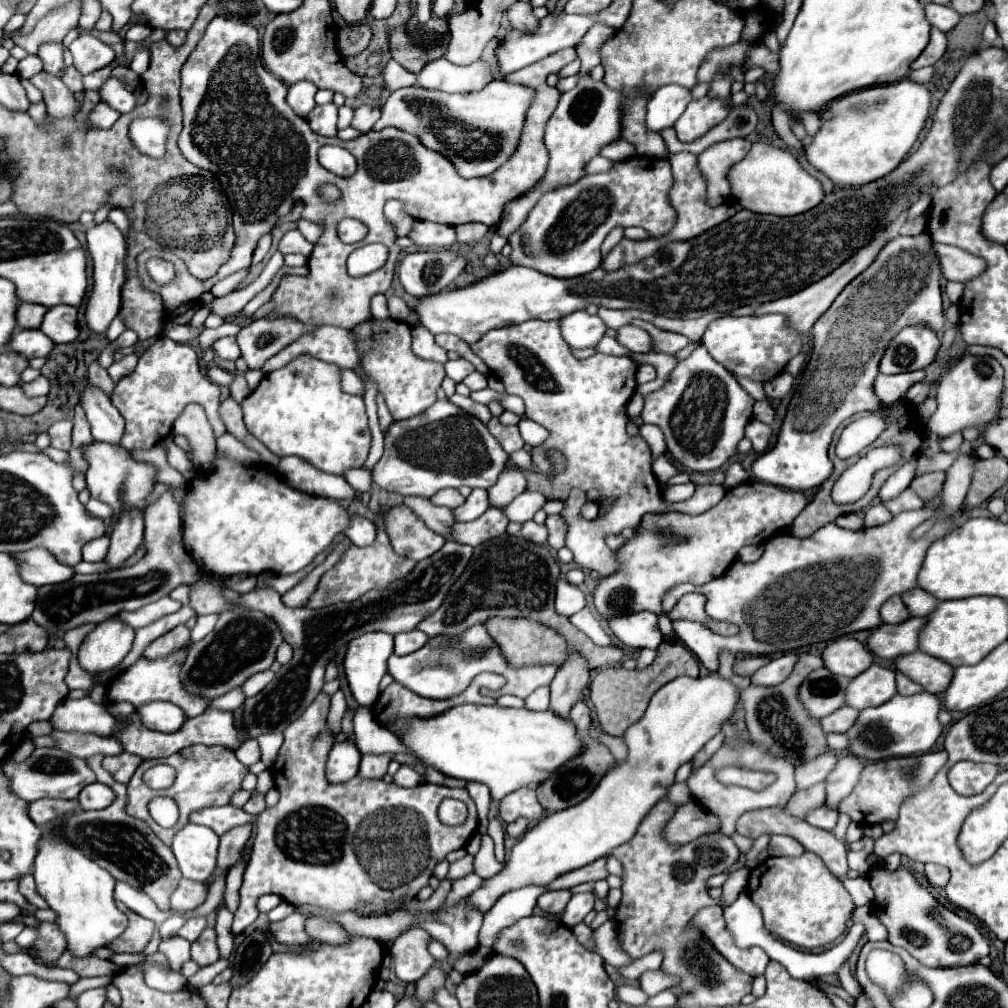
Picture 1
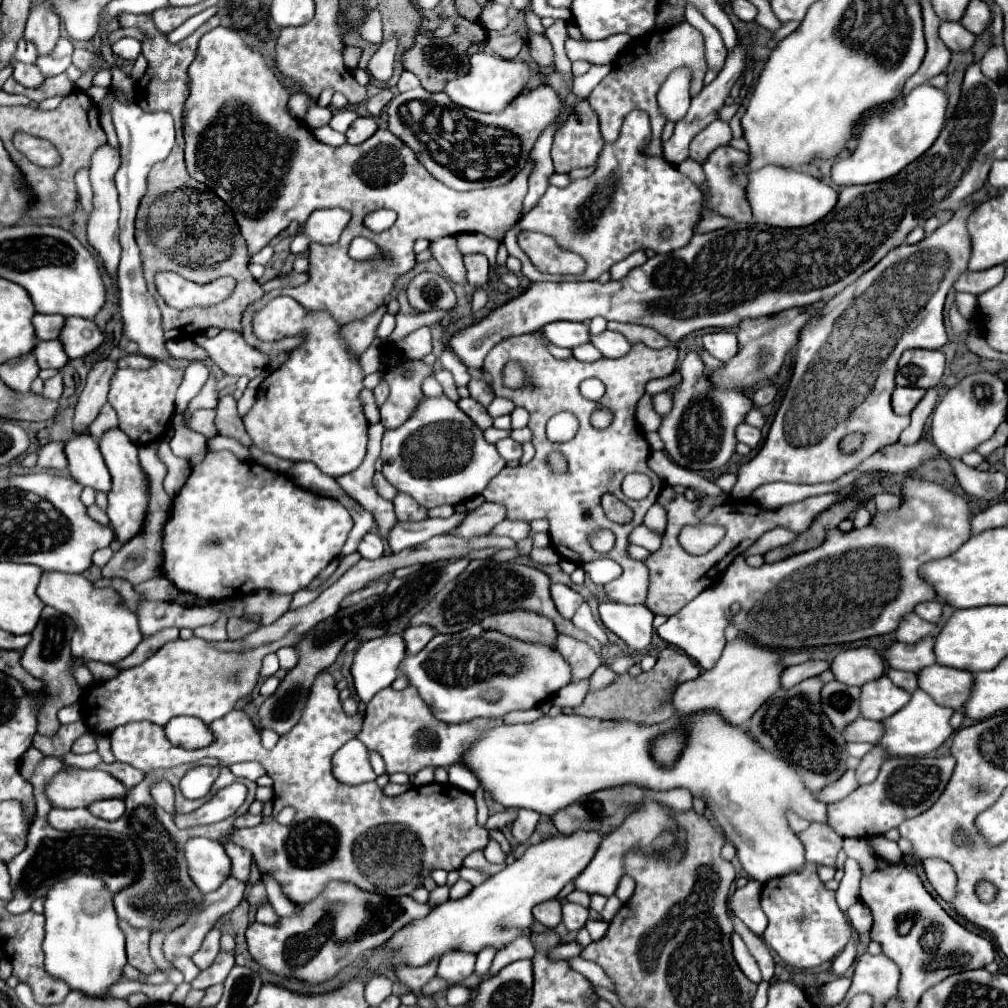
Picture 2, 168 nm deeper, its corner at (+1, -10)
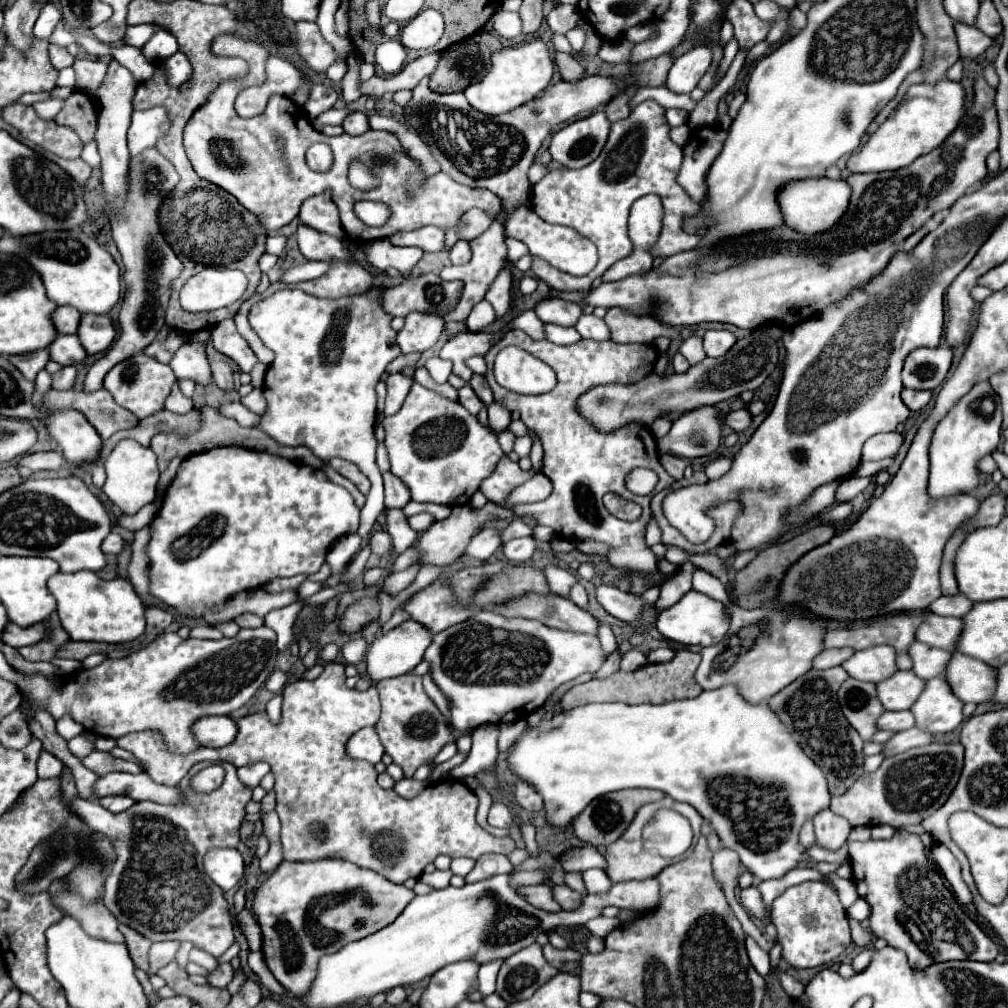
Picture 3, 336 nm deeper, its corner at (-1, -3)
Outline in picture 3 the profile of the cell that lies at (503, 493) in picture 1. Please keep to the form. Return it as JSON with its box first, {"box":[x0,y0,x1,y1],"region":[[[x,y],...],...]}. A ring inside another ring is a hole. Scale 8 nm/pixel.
{"box":[416,503,512,565],"region":[[[486,503],[482,509],[472,509],[468,505],[454,505],[452,507],[452,515],[442,519],[442,521],[436,521],[426,533],[420,535],[420,539],[416,541],[416,547],[424,553],[422,557],[422,563],[432,563],[432,565],[448,565],[448,563],[454,563],[460,555],[464,555],[468,543],[472,541],[472,537],[482,529],[482,525],[486,521],[498,521],[498,519],[510,519],[512,515],[496,505],[496,503]]]}

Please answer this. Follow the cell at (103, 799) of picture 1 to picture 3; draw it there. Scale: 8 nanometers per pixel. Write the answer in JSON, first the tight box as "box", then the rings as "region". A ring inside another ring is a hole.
{"box":[98,795,134,813],"region":[[[110,795],[110,797],[102,797],[98,803],[112,813],[120,813],[120,811],[126,811],[128,807],[132,807],[134,799],[124,797],[124,795]]]}

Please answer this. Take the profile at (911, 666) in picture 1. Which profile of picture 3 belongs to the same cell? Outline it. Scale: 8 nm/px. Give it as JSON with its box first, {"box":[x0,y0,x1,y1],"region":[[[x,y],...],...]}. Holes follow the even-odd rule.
{"box":[944,653,996,703],"region":[[[954,653],[946,665],[944,679],[962,703],[984,703],[994,695],[996,669],[986,667],[978,659]]]}

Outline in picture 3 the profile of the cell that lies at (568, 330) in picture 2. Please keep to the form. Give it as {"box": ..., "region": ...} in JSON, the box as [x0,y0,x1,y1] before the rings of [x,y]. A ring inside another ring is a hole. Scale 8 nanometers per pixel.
{"box":[534,301,582,327],"region":[[[540,301],[534,311],[544,323],[560,327],[574,327],[582,315],[582,309],[578,305],[570,305],[568,301]]]}

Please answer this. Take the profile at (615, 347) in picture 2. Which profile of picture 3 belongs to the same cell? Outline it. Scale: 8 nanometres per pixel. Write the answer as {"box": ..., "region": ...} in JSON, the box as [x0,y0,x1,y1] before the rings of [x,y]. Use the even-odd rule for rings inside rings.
{"box":[576,315,610,341],"region":[[[582,315],[578,319],[576,331],[584,339],[594,339],[594,341],[610,341],[610,329],[604,323],[604,319],[598,319],[596,315]]]}

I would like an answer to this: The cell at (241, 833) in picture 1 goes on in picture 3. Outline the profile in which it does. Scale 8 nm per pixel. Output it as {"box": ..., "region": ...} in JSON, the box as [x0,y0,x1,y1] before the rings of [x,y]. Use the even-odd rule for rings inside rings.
{"box":[148,941,180,975],"region":[[[160,941],[150,947],[150,971],[148,975],[154,975],[160,967],[174,961],[176,953],[180,949],[180,941]]]}

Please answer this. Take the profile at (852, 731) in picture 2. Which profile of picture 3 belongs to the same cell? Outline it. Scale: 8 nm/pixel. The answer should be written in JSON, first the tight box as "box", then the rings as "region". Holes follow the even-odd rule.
{"box":[876,711,914,731],"region":[[[884,711],[878,717],[876,727],[884,729],[884,731],[904,731],[904,729],[914,727],[914,715],[910,711],[898,711],[898,713]]]}

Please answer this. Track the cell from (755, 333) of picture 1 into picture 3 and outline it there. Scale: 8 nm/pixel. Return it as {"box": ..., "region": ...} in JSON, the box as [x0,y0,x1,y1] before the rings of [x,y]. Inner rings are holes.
{"box":[704,331,736,357],"region":[[[706,331],[704,351],[708,357],[722,357],[736,343],[736,337],[730,331]]]}

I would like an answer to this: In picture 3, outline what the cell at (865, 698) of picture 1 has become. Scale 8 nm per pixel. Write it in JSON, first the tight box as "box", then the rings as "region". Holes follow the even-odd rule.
{"box":[876,671,924,711],"region":[[[896,671],[886,681],[876,685],[878,699],[886,711],[904,711],[914,705],[924,689],[924,681],[912,671]]]}

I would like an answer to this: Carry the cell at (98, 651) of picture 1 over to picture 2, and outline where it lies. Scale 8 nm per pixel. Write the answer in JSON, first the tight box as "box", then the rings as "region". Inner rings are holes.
{"box":[38,572,142,664],"region":[[[44,572],[38,584],[38,598],[46,606],[52,606],[72,618],[72,654],[86,662],[98,660],[106,664],[116,664],[118,660],[132,654],[132,650],[142,640],[138,616],[134,612],[128,612],[128,608],[120,604],[120,596],[116,596],[112,588],[94,588],[94,584],[84,574]]]}

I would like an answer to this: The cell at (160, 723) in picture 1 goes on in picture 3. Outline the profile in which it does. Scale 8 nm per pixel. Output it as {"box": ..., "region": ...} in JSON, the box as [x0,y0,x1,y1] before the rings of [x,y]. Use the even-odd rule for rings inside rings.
{"box":[192,717,234,747],"region":[[[200,717],[192,725],[192,735],[202,747],[224,747],[234,739],[234,733],[230,717]]]}

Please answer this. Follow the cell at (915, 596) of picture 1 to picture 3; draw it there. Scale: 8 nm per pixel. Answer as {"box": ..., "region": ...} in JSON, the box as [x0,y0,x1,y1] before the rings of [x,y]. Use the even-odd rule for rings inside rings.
{"box":[928,593,974,617],"region":[[[962,593],[954,595],[954,597],[938,597],[938,601],[934,601],[928,609],[936,615],[946,615],[946,617],[962,617],[966,615],[966,611],[970,611],[974,603],[970,603]]]}

